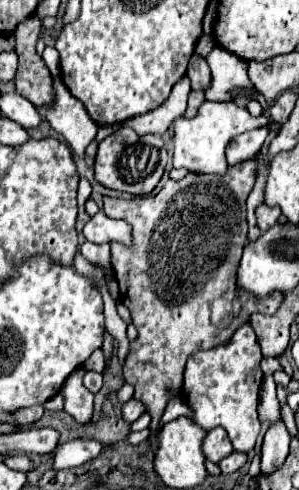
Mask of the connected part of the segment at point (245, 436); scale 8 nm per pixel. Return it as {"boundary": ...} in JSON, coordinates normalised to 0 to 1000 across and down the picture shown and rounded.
{"boundary":[[[836,661],[803,665],[763,702],[736,702],[709,714],[662,718],[629,735],[615,759],[609,808],[649,841],[649,861],[682,878],[742,869],[789,922],[849,918],[856,894],[870,886],[870,857],[856,845],[863,833],[863,796],[876,784],[876,735],[863,690]]]}

